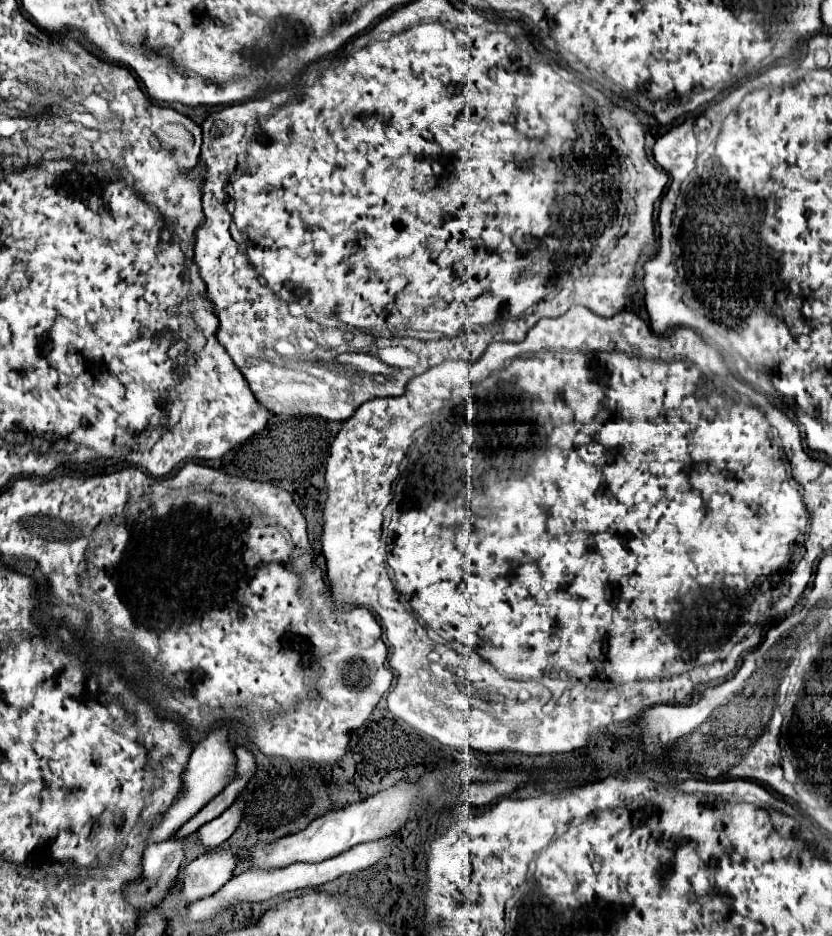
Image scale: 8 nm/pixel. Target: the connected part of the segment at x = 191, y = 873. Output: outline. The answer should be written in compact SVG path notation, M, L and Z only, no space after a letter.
M211 851L189 865L183 867L179 879L181 879L181 899L191 903L199 897L215 893L219 887L223 887L235 869L235 851Z

